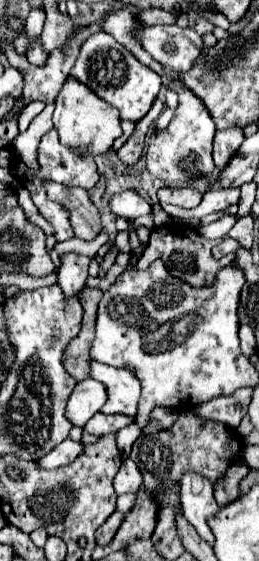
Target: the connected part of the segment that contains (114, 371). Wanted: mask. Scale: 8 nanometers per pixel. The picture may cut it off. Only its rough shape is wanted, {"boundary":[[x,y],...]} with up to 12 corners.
{"boundary":[[91,360],[107,388],[103,414],[135,416],[141,384],[125,368]]}

